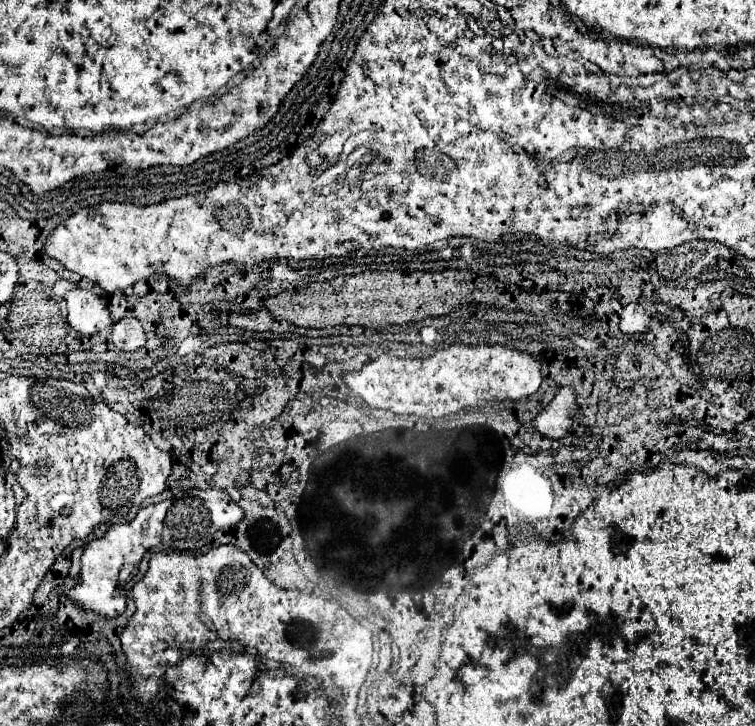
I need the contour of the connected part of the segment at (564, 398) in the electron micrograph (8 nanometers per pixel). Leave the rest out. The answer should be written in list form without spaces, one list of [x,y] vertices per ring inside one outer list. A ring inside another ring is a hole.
[[[571,387],[559,389],[557,397],[545,407],[543,413],[539,413],[533,419],[531,425],[535,425],[535,429],[549,439],[561,439],[565,431],[571,427],[573,415],[579,411],[579,405],[575,403],[575,399],[577,395]]]

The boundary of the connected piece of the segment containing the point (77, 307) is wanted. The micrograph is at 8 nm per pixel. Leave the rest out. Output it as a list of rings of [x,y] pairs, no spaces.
[[[77,287],[65,295],[65,301],[69,305],[69,325],[77,333],[91,335],[113,325],[111,313],[97,293],[83,291]]]

